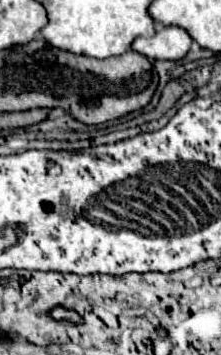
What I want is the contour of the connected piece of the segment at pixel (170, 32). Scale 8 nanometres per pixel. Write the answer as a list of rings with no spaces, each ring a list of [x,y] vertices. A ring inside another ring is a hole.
[[[169,25],[169,27],[161,27],[151,37],[137,37],[133,41],[133,51],[145,55],[147,59],[179,61],[189,53],[191,43],[193,39],[185,29],[177,25]]]

